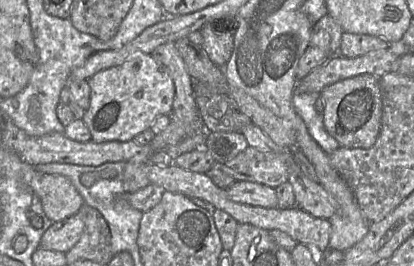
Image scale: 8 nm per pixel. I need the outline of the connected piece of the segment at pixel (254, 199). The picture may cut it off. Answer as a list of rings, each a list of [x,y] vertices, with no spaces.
[[[235,181],[225,190],[228,197],[238,203],[266,208],[278,207],[275,188],[264,184],[249,181]]]

